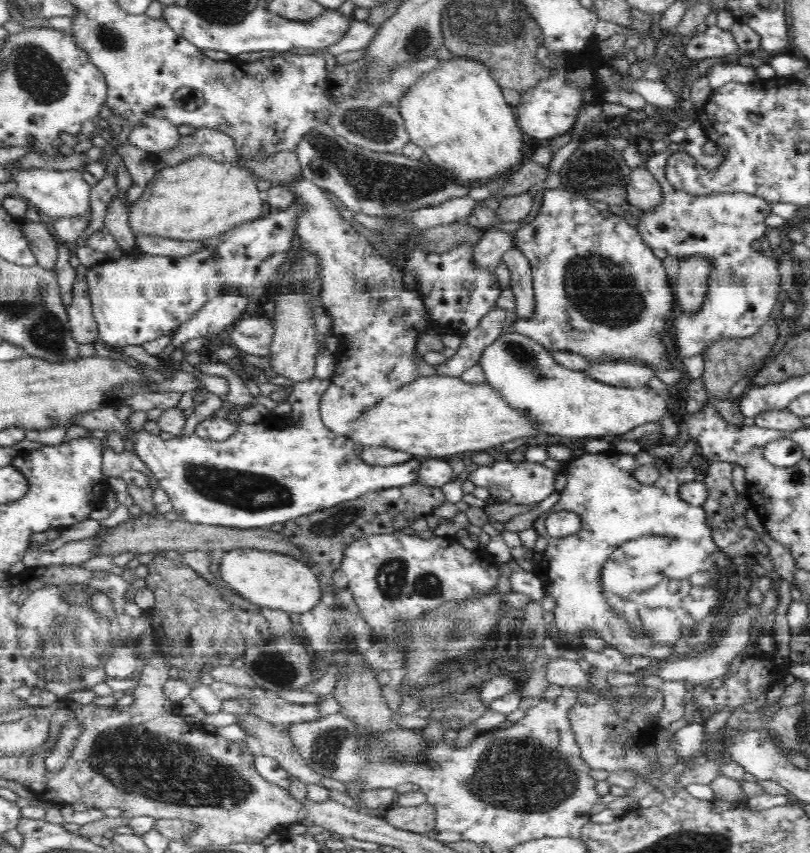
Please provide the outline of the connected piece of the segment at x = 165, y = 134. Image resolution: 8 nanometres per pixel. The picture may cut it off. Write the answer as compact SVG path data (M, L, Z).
M148 114L132 127L123 144L132 144L148 153L172 148L180 136L178 126L159 114Z

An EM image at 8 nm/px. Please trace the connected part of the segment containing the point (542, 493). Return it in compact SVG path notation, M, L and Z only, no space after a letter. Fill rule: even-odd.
M502 458L494 461L490 466L479 466L472 472L470 480L476 486L489 486L494 496L503 498L503 502L514 504L536 505L555 491L557 473L552 468L546 468L543 463L522 461L522 464L510 463Z

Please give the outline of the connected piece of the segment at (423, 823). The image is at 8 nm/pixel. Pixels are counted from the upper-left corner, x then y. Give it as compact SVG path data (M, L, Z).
M428 802L420 806L396 807L385 812L384 819L396 830L424 835L436 826L437 812Z

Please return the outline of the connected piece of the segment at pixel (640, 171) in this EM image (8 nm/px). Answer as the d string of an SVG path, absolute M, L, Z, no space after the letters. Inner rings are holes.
M643 164L637 168L630 168L630 178L626 182L627 202L639 208L654 206L659 202L658 182Z

